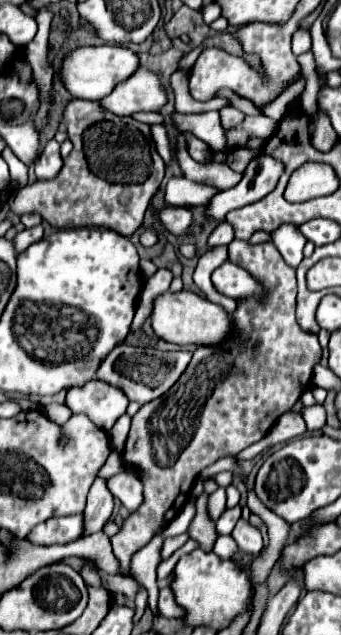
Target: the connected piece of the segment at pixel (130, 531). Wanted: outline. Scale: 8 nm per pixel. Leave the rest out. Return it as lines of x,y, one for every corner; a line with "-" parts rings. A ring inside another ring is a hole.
232,240
230,244
228,244
228,256
230,256
230,262
234,262
234,264
238,264
238,266
242,266
244,270
248,270
254,278
258,278
264,286
268,286
268,290
270,290
270,296
268,296
268,300
264,302
264,304
260,304
260,302
256,302
256,300
242,300
242,302
238,302
238,310
232,314
232,320
234,320
234,326
236,326
236,336
226,344
226,346
218,346
218,348
198,348
196,352
194,352
194,356
192,356
192,360
190,360
190,364
188,364
188,368
184,370
184,374
178,378
178,382
174,384
174,388
170,388
170,392
166,392
166,396
160,396
158,400
152,400
150,404
144,404
136,414
134,414
134,418
132,418
132,428
130,428
130,434
128,434
128,440
126,440
126,448
124,448
124,452
122,452
122,458
124,458
124,462
126,464
130,464
130,466
134,466
134,468
140,468
140,470
144,470
144,478
142,478
142,484
144,484
144,504
140,506
140,510
138,512
134,512
134,514
130,514
126,520
124,520
124,526
122,526
122,530
116,534
116,536
112,536
110,538
110,542
112,542
112,552
114,552
114,556
116,556
116,560
120,562
120,572
124,574
124,576
132,576
130,574
130,562
132,562
132,556
134,556
134,552
138,552
142,546
146,546
178,512
180,512
180,508
188,502
188,494
190,494
190,490
192,490
192,486
194,486
194,478
204,470
204,468
208,468
210,464
214,464
214,462
218,462
220,458
224,458
224,456
236,456
240,450
244,450
244,448
248,448
250,444
254,444
254,442
258,442
258,440
262,440
266,434
268,434
268,430
274,426
274,422
284,414
284,412
288,412
288,408
292,408
294,406
294,400
298,400
300,396
302,396
302,392
310,386
310,382
312,382
312,374
314,374
314,368
320,364
320,360
322,360
322,348
320,348
320,344
318,344
318,336
316,334
310,334
310,332
304,332
300,326
298,326
298,320
296,320
296,312
294,312
294,308
296,308
296,270
292,268
292,266
288,266
286,262
284,262
284,258
282,258
282,254
278,252
278,248
272,244
272,242
264,242
264,244
252,244
252,242
248,242
248,240
-
248,340
254,340
252,342
252,352
248,350
248,346
246,346
246,342

